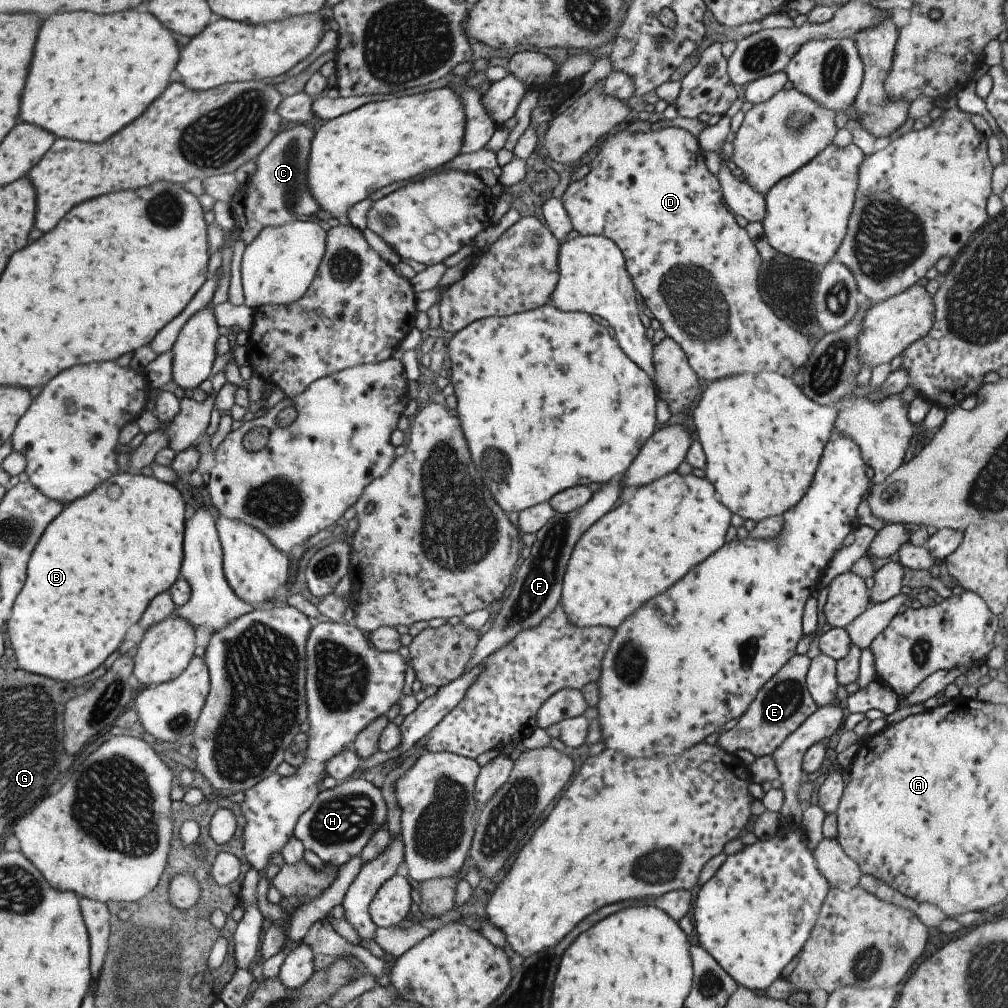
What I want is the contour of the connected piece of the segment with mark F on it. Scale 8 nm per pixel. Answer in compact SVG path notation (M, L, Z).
M612 479L610 482L601 484L595 492L591 492L591 498L581 508L577 507L567 513L554 513L547 520L547 524L543 524L535 532L535 543L530 547L529 556L521 562L507 598L501 602L501 608L491 622L489 630L479 638L463 674L469 672L473 666L477 666L491 652L509 644L517 632L521 632L523 628L537 626L547 614L551 614L560 602L563 573L574 544L587 528L613 508L613 504L616 505L623 498L627 498L627 494L629 492L623 484L618 479Z

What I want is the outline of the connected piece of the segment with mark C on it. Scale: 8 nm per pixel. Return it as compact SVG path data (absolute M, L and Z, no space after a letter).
M305 125L283 128L255 159L253 176L238 187L229 202L233 222L235 220L234 236L241 239L243 244L249 244L265 227L297 221L301 216L311 216L319 210L307 190L307 158L313 135L314 130Z

